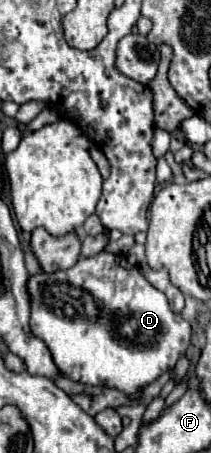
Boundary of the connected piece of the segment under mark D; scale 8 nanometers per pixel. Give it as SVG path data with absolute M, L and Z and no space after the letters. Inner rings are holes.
M102 251L94 257L80 259L68 271L38 273L30 277L28 289L32 299L30 329L48 345L56 367L66 379L134 393L174 367L180 353L190 345L190 323L170 309L166 295L154 289L124 255Z

